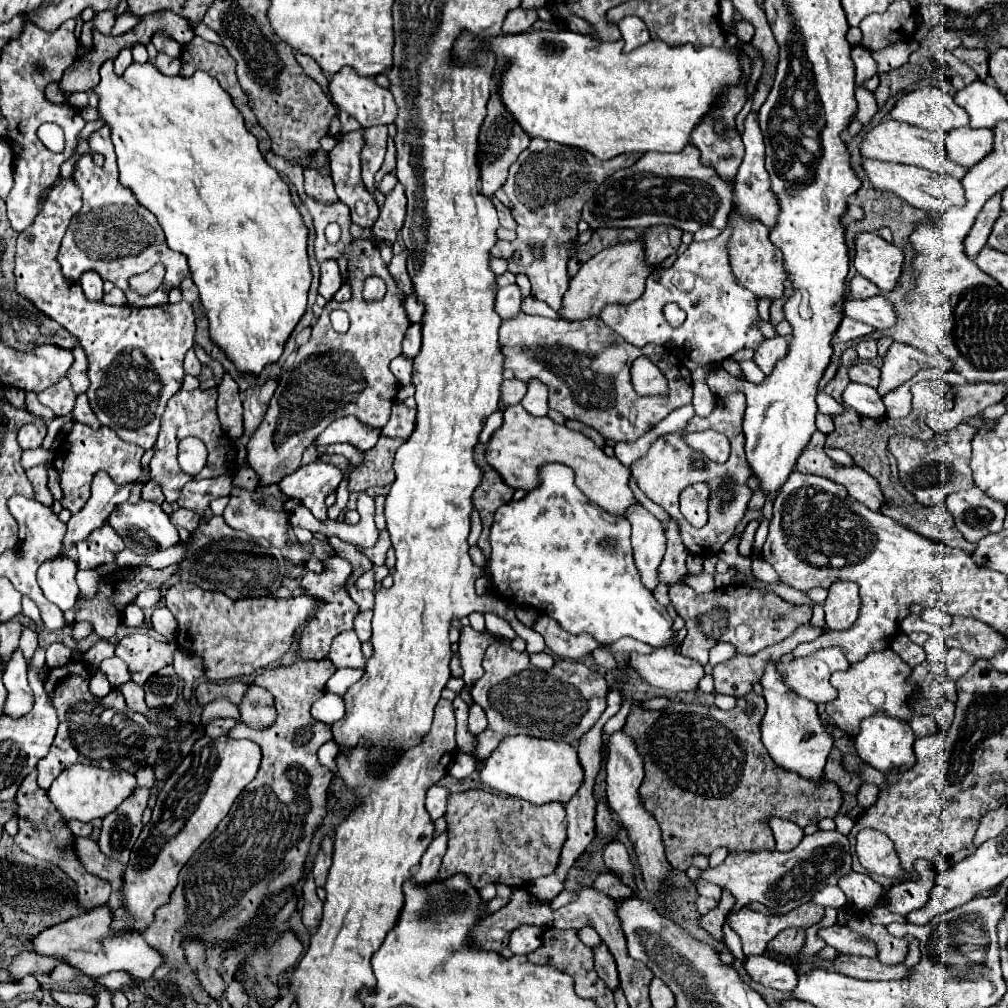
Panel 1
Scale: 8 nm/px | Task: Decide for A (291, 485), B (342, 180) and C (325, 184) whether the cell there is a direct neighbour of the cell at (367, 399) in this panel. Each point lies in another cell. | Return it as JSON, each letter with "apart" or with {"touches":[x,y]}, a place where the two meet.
{"A":{"touches":[288,474]},"B":{"touches":[344,203]},"C":{"touches":[310,195]}}

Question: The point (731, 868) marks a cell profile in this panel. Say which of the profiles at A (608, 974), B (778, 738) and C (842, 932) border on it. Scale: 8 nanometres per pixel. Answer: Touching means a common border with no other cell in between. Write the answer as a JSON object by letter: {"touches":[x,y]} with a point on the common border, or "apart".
{"A":"apart","B":"apart","C":"apart"}

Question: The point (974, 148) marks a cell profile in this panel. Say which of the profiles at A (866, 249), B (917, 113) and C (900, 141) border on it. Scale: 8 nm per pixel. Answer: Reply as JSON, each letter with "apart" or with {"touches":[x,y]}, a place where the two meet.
{"A":"apart","B":{"touches":[955,129]},"C":{"touches":[949,157]}}

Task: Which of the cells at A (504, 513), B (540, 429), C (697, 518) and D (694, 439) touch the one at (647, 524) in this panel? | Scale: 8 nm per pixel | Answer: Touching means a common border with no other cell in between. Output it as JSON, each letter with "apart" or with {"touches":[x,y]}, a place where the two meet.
{"A":{"touches":[634,560]},"B":{"touches":[630,508]},"C":"apart","D":"apart"}

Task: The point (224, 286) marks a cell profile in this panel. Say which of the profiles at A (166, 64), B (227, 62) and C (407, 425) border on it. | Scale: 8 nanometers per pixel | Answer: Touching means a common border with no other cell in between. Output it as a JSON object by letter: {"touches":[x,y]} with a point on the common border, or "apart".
{"A":{"touches":[160,71]},"B":{"touches":[232,103]},"C":"apart"}

